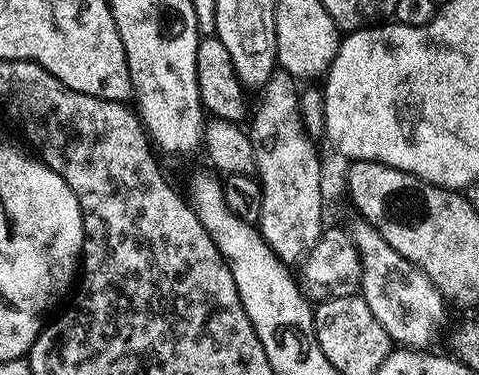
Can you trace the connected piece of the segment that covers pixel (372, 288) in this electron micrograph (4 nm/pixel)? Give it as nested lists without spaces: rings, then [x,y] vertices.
[[[366,223],[360,226],[357,244],[363,262],[361,295],[365,303],[369,303],[369,311],[377,315],[392,342],[418,351],[430,350],[443,325],[445,298],[442,291],[423,269],[389,247],[389,243],[385,243],[383,236],[373,226]]]

